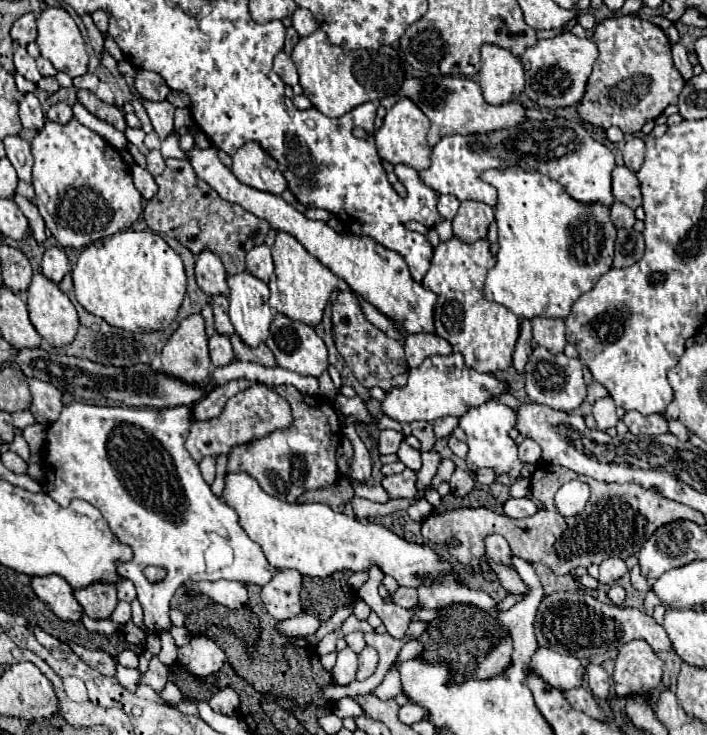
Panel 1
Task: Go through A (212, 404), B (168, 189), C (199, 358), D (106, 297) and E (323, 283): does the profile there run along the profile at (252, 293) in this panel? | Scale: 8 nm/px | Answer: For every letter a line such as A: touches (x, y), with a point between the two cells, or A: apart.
A: apart
B: touches (236, 273)
C: apart
D: apart
E: touches (267, 299)

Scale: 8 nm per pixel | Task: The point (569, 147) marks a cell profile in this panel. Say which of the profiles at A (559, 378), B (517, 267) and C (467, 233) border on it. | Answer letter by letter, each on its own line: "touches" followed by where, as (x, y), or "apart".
A: apart
B: touches (538, 172)
C: touches (477, 200)

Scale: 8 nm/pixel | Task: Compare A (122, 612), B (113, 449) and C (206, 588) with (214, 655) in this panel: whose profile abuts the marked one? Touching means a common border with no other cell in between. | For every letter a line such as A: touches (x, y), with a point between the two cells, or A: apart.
A: apart
B: touches (186, 644)
C: apart

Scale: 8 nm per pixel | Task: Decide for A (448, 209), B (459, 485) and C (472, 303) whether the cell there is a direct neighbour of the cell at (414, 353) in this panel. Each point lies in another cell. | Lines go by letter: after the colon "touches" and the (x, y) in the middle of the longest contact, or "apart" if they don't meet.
A: apart
B: apart
C: touches (444, 340)

